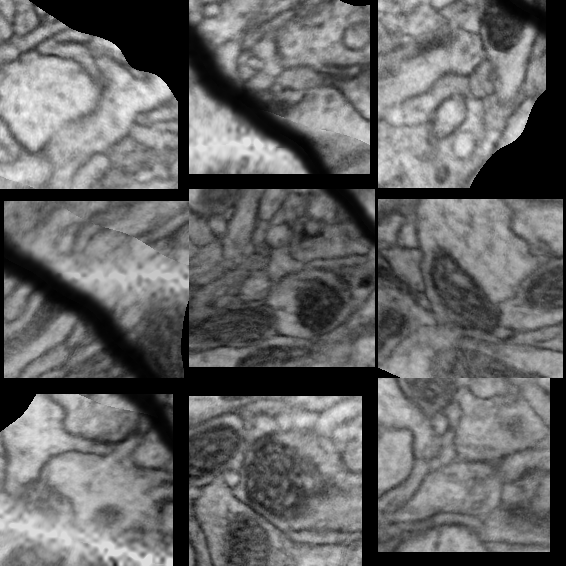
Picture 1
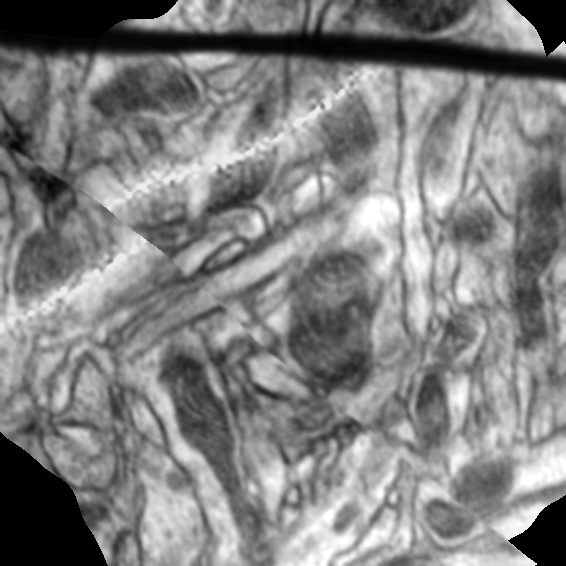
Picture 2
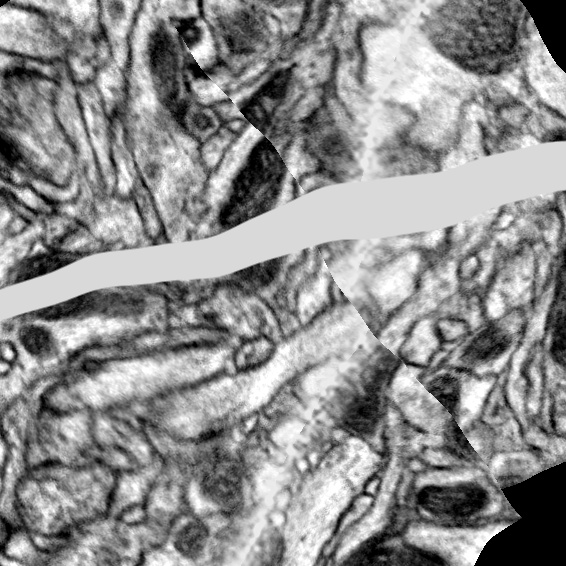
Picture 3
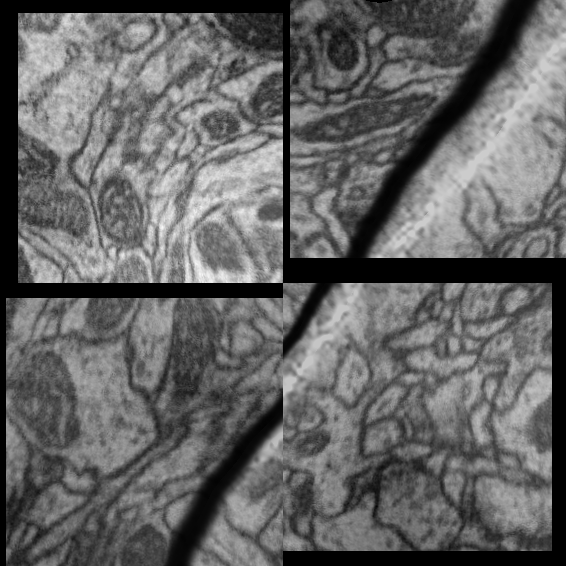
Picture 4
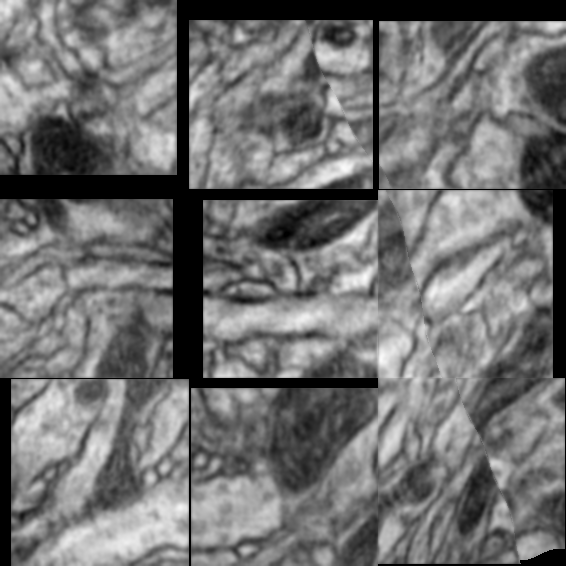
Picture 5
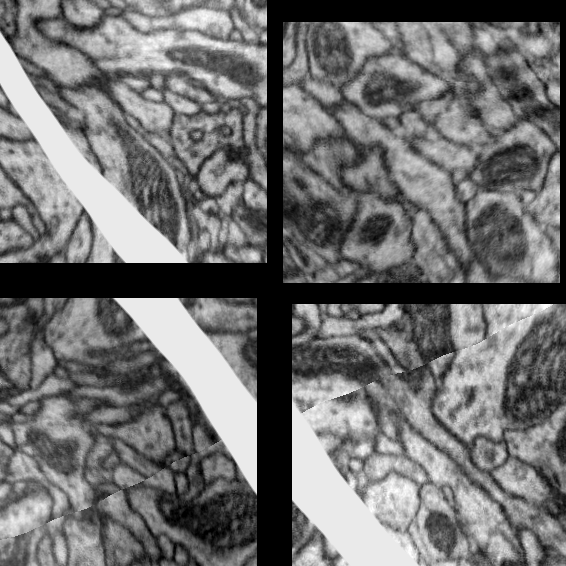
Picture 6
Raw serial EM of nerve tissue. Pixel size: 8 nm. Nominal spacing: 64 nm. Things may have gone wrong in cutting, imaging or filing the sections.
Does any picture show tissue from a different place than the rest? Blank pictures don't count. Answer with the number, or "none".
none

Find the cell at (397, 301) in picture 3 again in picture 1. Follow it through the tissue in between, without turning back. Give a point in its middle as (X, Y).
(312, 300)

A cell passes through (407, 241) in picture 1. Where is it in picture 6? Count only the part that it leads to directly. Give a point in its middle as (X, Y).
(484, 454)

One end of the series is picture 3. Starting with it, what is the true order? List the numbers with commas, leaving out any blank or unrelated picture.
3, 5, 2, 6, 4, 1

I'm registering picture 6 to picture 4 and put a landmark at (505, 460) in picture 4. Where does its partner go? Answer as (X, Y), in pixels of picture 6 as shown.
(15, 489)

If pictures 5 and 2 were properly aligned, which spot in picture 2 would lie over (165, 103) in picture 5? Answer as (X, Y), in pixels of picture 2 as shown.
(75, 134)

